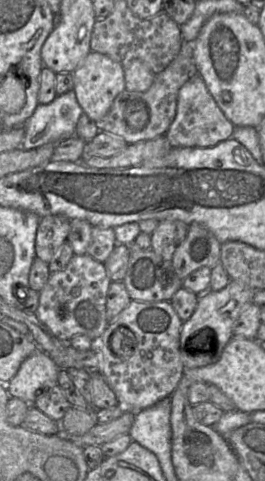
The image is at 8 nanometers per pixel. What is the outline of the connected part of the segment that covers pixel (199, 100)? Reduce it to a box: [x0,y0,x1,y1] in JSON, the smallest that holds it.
[164,75,234,147]

